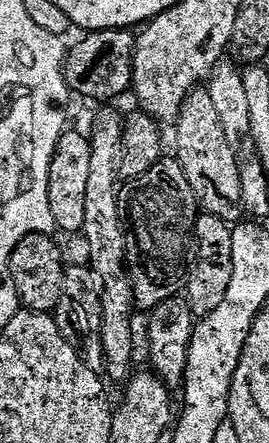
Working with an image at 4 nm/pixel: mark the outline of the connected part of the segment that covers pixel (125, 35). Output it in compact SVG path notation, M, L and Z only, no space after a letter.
M98 29L89 32L76 46L69 48L64 61L64 78L68 81L69 90L73 94L81 93L98 103L112 103L115 97L126 94L132 87L132 72L134 71L134 53L136 51L137 34L126 29Z

